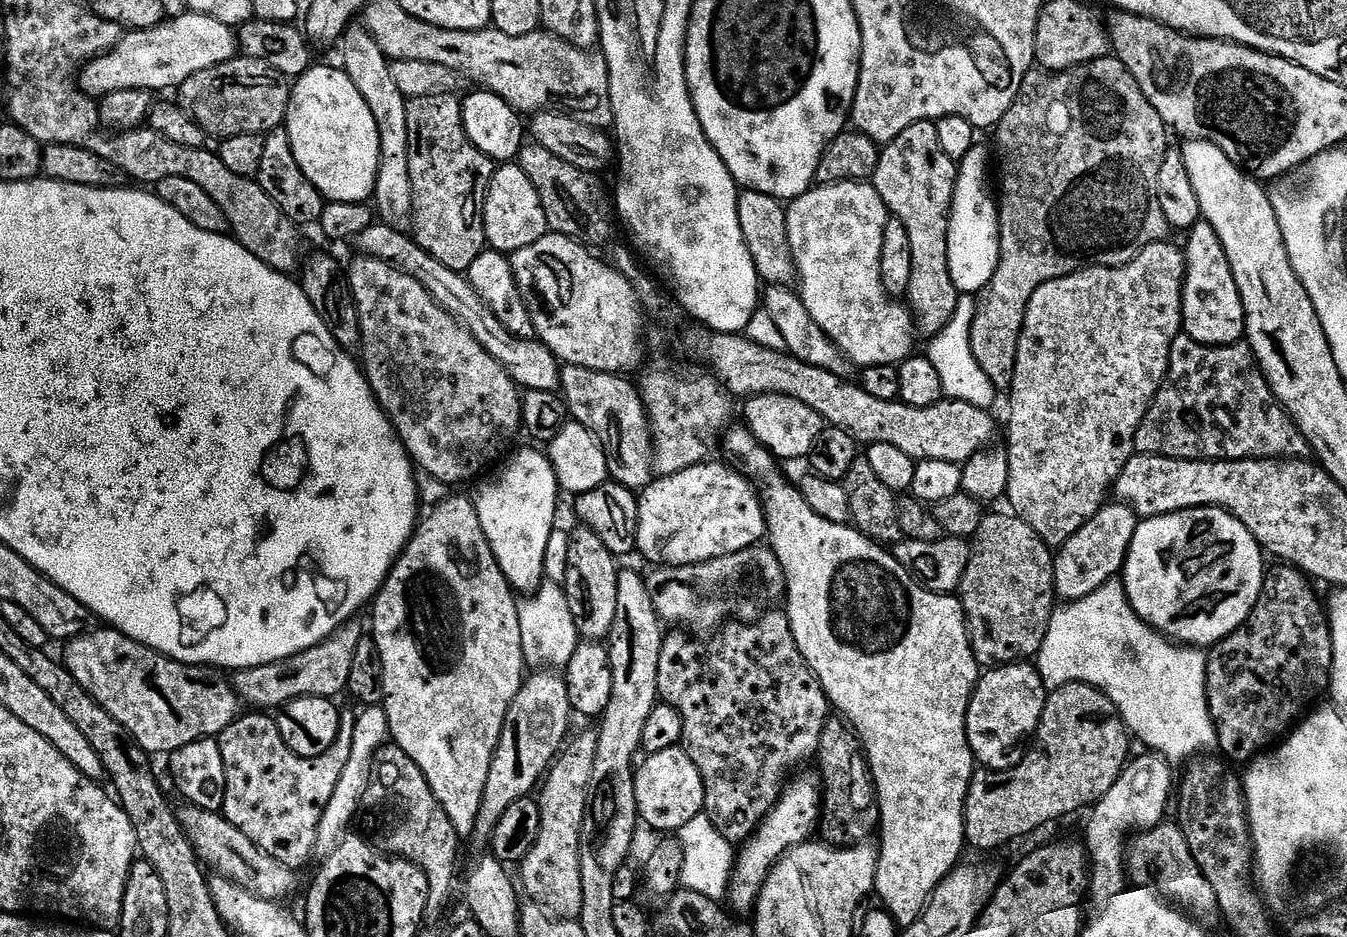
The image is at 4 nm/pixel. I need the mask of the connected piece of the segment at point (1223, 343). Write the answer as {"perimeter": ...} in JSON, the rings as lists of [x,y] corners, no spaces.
{"perimeter":[[[1208,248],[1206,254],[1196,252],[1198,262],[1184,262],[1184,286],[1196,286],[1196,296],[1184,296],[1182,332],[1193,344],[1205,348],[1230,348],[1245,339],[1244,307],[1230,270],[1224,248]]]}

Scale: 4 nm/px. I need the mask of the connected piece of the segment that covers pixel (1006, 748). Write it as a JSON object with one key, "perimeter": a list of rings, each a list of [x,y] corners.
{"perimeter":[[[992,670],[988,677],[981,679],[972,693],[968,707],[968,745],[973,761],[992,772],[1008,774],[1021,763],[1019,748],[1024,739],[1031,737],[1040,724],[1044,709],[1042,692],[1028,680],[1015,676],[1012,670]]]}

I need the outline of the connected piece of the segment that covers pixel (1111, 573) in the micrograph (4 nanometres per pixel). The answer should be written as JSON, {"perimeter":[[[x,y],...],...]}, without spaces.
{"perimeter":[[[1119,502],[1105,503],[1094,514],[1094,518],[1083,521],[1080,528],[1054,556],[1054,578],[1056,579],[1056,594],[1061,601],[1071,602],[1081,600],[1098,586],[1108,580],[1117,579],[1121,575],[1124,560],[1128,556],[1128,548],[1136,533],[1138,517],[1127,504]]]}

